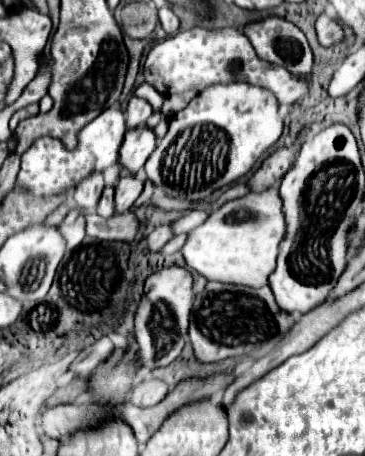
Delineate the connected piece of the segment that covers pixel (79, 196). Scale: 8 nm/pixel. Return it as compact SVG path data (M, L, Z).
M92 174L86 180L82 180L82 184L78 184L78 188L74 190L76 206L86 212L94 212L94 208L98 206L98 196L102 196L104 186L106 184L102 180L102 174Z

